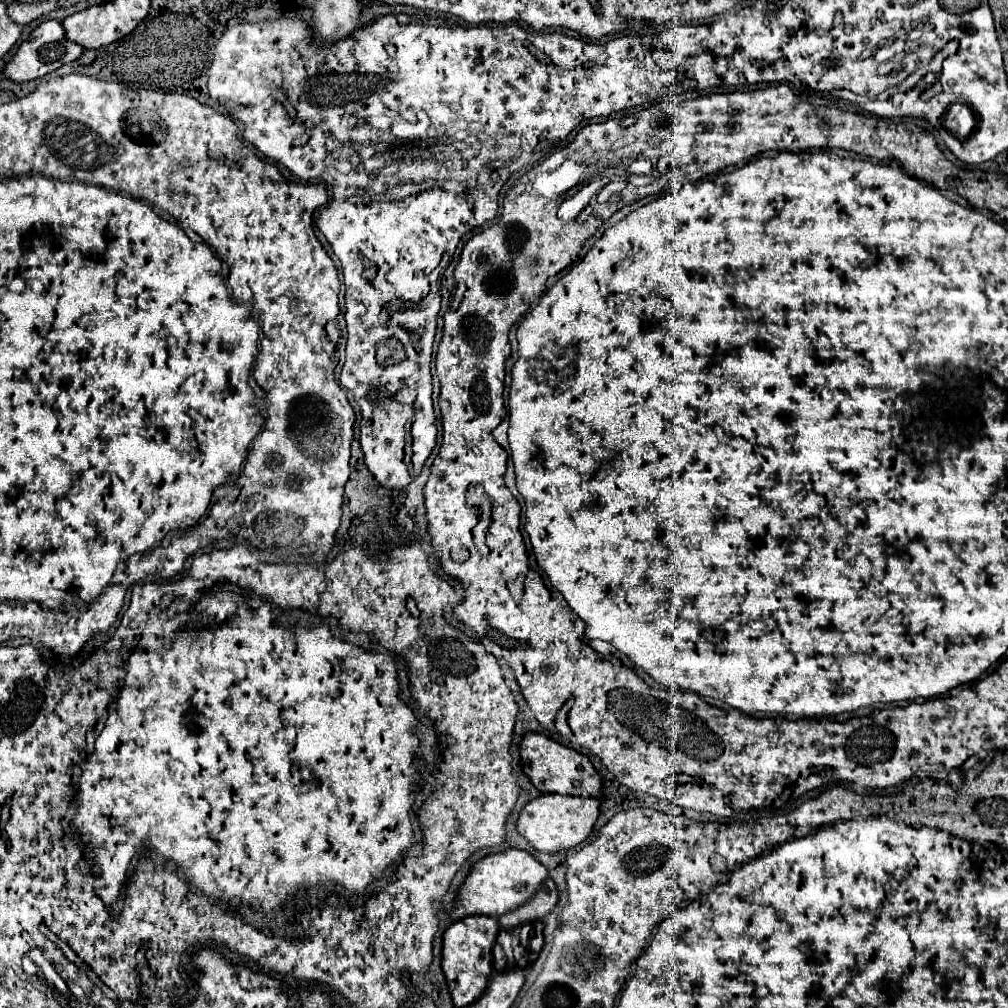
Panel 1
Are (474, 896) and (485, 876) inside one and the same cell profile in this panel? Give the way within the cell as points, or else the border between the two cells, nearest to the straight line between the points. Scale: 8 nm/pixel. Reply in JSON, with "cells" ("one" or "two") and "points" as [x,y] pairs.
{"cells":"one","points":[[484,899]]}

